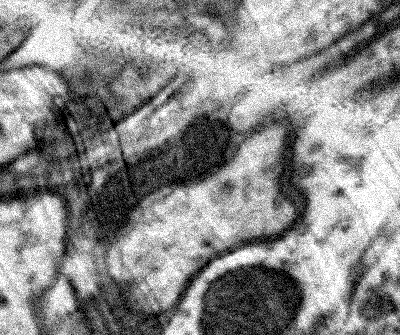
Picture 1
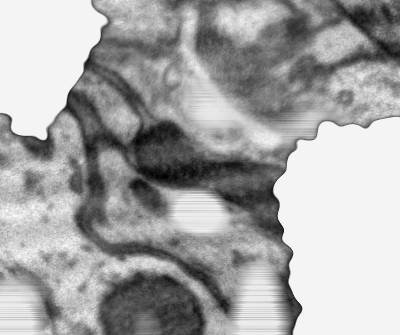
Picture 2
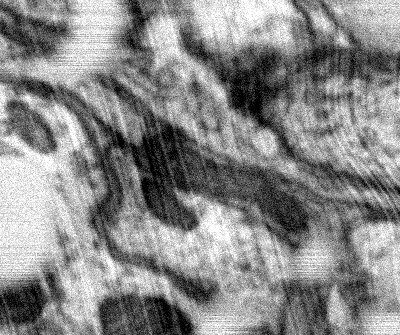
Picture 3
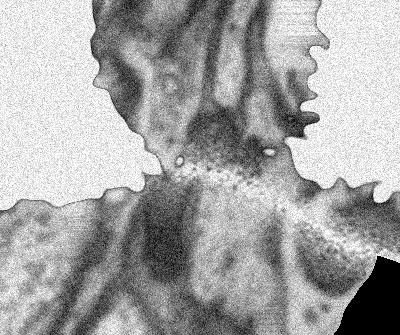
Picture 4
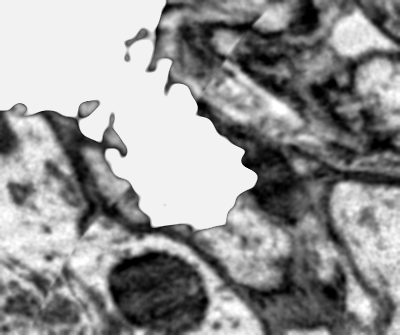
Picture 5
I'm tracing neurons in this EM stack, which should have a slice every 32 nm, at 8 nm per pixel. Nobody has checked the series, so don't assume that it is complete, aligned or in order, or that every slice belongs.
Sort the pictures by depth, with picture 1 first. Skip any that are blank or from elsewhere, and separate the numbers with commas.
1, 5, 2, 4, 3

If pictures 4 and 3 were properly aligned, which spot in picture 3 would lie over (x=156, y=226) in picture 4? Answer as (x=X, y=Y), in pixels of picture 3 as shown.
(x=265, y=189)

